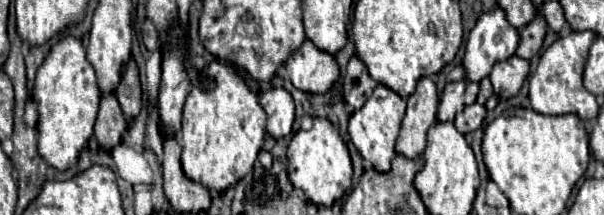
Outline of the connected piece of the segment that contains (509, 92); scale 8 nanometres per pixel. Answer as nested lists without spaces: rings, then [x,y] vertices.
[[[513,55],[503,63],[497,63],[489,75],[493,93],[499,97],[499,101],[507,101],[515,97],[527,75],[529,75],[529,61],[519,59],[517,55]]]

